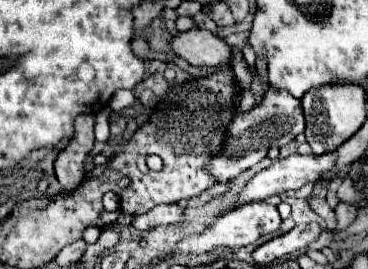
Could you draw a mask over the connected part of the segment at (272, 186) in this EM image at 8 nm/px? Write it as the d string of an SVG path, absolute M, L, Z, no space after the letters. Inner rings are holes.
M324 153L324 155L290 155L282 161L274 161L274 165L270 165L268 169L260 171L244 189L244 193L240 195L240 203L238 205L246 205L252 201L264 201L266 197L278 195L278 193L286 193L286 191L294 191L300 189L308 183L316 183L320 179L330 179L334 175L334 167L336 167L336 159L338 153Z

